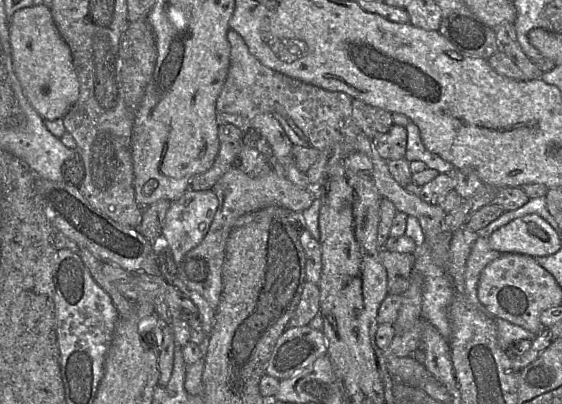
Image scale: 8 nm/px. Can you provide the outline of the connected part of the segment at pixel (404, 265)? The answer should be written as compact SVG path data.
M380 251L380 259L388 276L388 294L402 295L410 284L416 254Z

